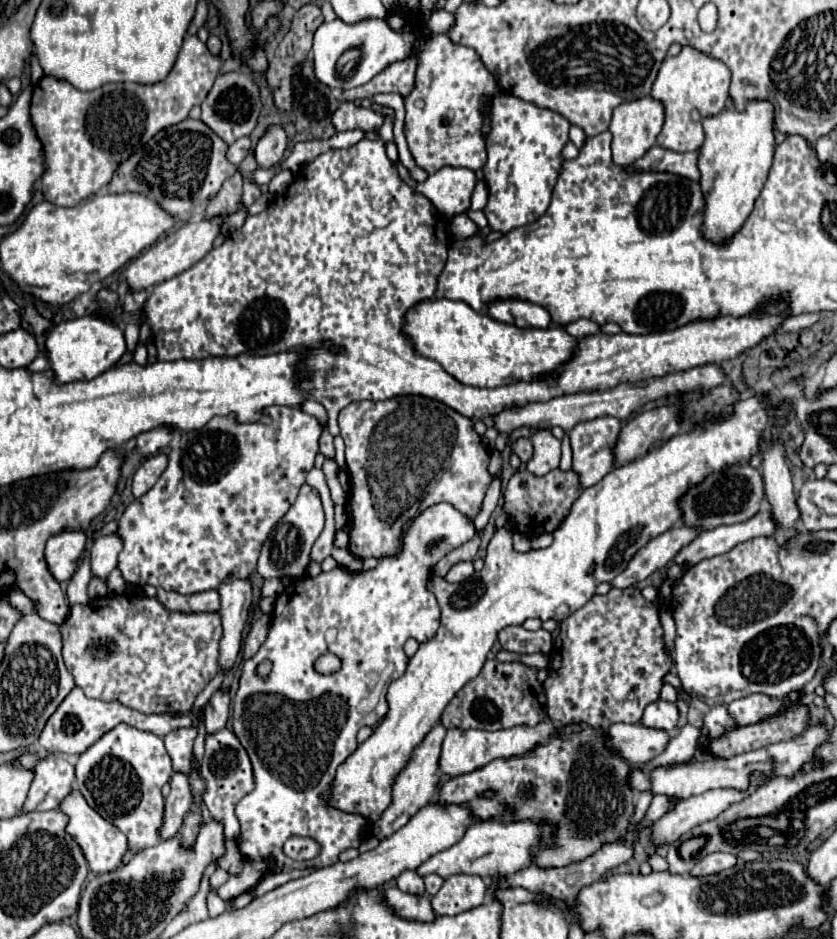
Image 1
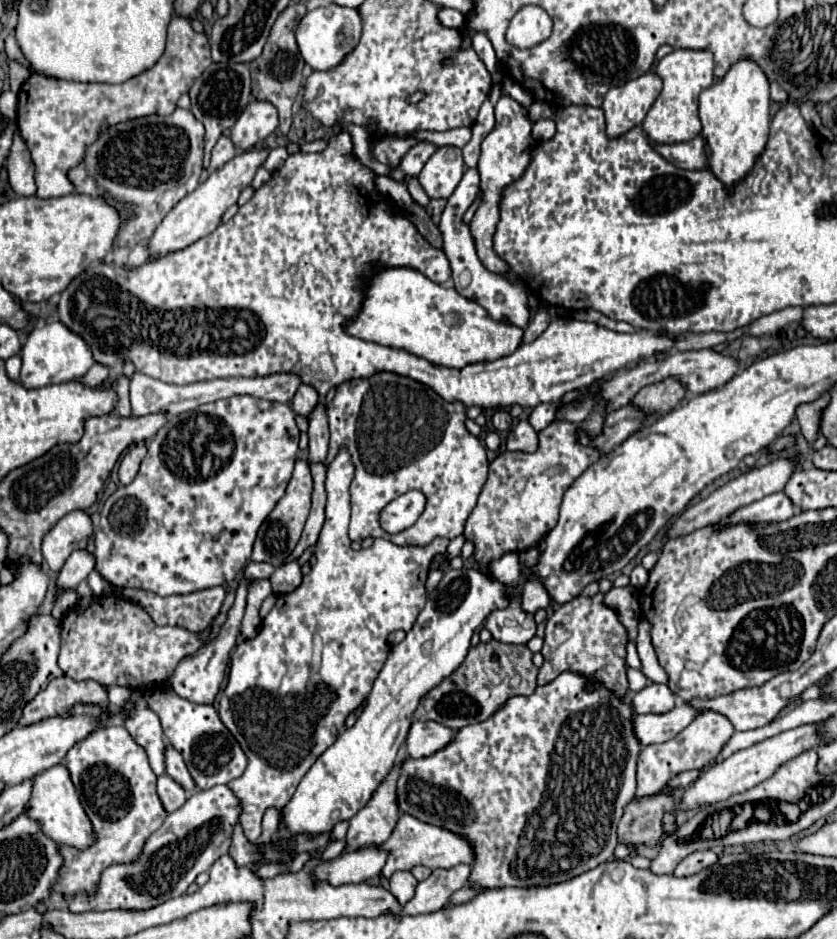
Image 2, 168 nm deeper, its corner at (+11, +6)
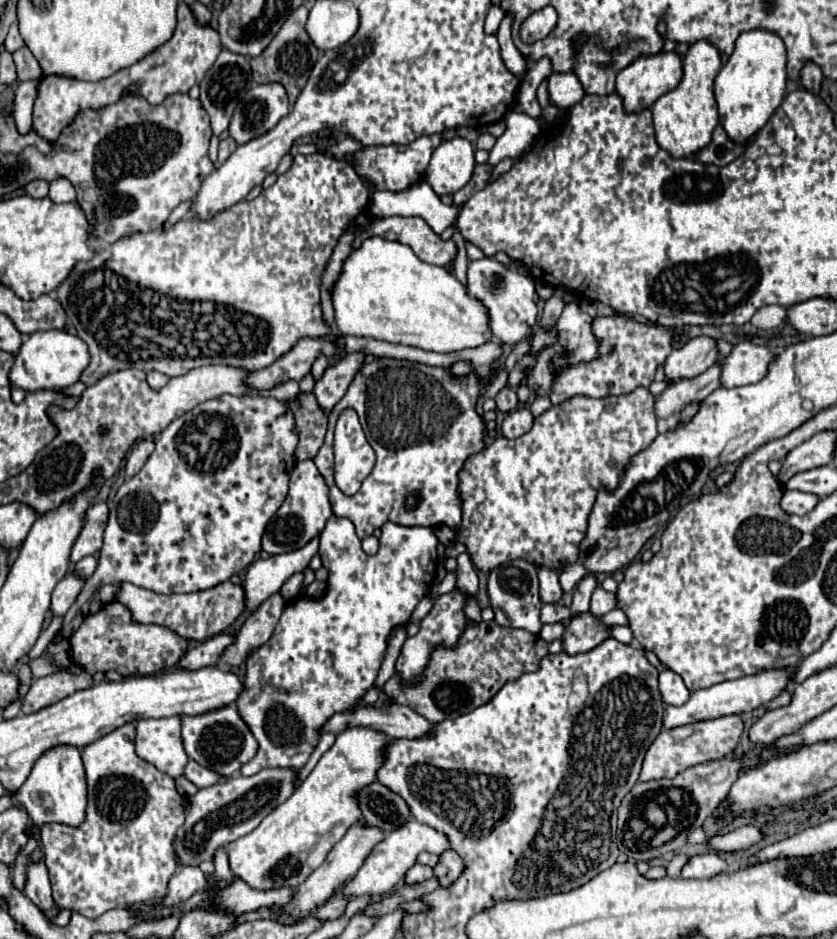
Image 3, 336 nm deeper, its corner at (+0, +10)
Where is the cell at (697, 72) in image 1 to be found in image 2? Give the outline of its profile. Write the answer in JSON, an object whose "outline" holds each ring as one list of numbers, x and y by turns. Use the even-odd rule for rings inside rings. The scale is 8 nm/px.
{"outline":[[672,50,664,56,654,72,662,78,664,88,648,110,642,128,652,144,678,144,696,138,702,130,698,118,698,96,714,82,714,60,710,50]]}

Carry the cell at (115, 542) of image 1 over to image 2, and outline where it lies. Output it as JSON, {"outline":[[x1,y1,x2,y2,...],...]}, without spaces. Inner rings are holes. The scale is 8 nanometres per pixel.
{"outline":[[78,550,70,554,66,564,62,566,58,578,56,578,56,588,58,594,64,590,76,590,76,586,88,578,88,574,94,570,94,556,86,550]]}

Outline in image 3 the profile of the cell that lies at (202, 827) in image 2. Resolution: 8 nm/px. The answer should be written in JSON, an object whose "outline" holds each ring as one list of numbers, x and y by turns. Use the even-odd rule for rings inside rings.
{"outline":[[267,768,255,776,233,776,225,782,213,784,209,788,199,790,185,808,185,824,175,834,175,854,179,866,199,866,205,860,213,860,213,854,219,848,225,848,229,842,253,832,261,818,285,802,293,794,293,770,283,768]]}

